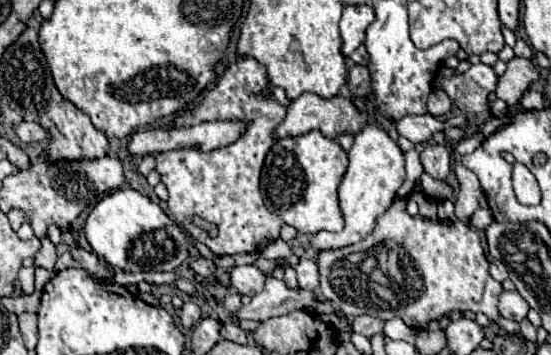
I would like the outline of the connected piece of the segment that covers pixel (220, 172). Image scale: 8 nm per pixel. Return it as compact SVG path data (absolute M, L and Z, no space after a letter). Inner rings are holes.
M238 57L234 63L230 63L224 69L216 87L212 87L210 91L204 93L200 105L186 111L182 117L176 117L172 121L172 127L176 127L176 129L192 127L192 125L200 125L204 121L242 121L242 123L246 123L242 135L234 143L214 149L214 151L174 149L174 151L164 151L164 153L154 155L160 181L166 185L166 189L170 193L168 209L170 209L174 221L182 229L186 229L186 233L190 233L192 239L204 243L218 257L236 255L236 253L262 253L266 245L280 239L280 229L282 229L284 221L280 217L276 217L274 213L270 213L264 205L264 199L260 193L260 171L262 171L266 153L274 145L274 131L282 123L286 111L288 109L284 105L280 105L276 99L270 97L270 81L268 81L266 67L262 63L258 63L254 57ZM192 215L200 215L202 219L210 221L218 229L218 235L212 237L208 231L200 231L200 227L194 227L190 223Z

